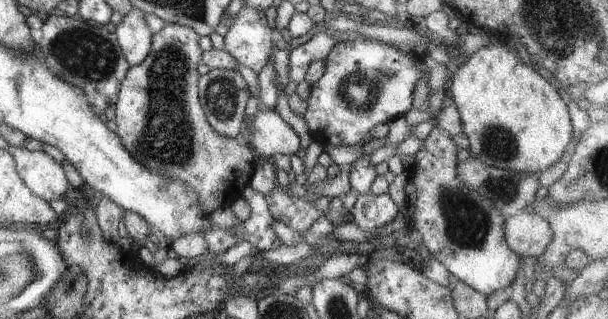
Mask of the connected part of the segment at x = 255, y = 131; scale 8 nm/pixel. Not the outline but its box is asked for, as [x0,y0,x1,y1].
[247,110,301,158]

